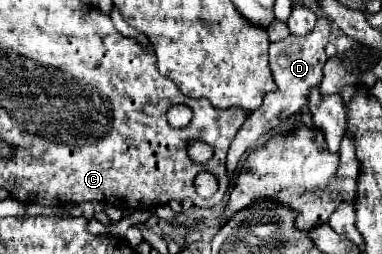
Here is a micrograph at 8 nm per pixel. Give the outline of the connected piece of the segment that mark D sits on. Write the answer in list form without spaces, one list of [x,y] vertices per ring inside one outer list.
[[[318,18],[318,22],[312,28],[312,32],[308,32],[306,36],[294,36],[294,34],[290,34],[288,38],[270,44],[270,68],[272,68],[274,82],[276,82],[278,88],[274,92],[266,94],[262,106],[258,110],[250,112],[248,118],[246,118],[246,122],[238,130],[232,146],[228,150],[228,158],[226,158],[226,170],[228,170],[230,178],[234,176],[236,166],[240,162],[240,158],[244,156],[244,152],[250,146],[254,146],[256,140],[260,140],[268,130],[278,128],[284,118],[294,116],[296,112],[300,112],[300,108],[308,102],[310,88],[318,86],[318,82],[322,80],[322,66],[326,64],[324,48],[326,48],[328,42],[330,42],[330,24],[328,24],[326,18]]]

